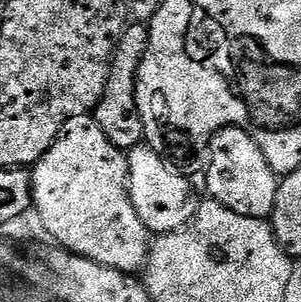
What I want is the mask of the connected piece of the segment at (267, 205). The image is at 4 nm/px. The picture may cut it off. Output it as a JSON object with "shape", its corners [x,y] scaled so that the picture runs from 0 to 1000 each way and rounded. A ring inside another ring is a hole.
{"shape":[[[748,417],[698,470],[698,546],[678,566],[694,652],[771,702],[827,722],[894,725],[924,646],[927,579],[877,530],[877,503],[794,417]]]}

